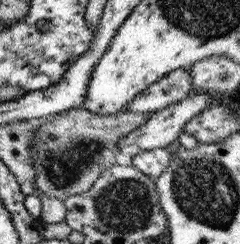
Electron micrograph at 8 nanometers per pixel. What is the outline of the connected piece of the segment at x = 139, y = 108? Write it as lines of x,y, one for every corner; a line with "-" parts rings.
188,67
176,68
128,101
124,111
152,113
179,102
190,90

